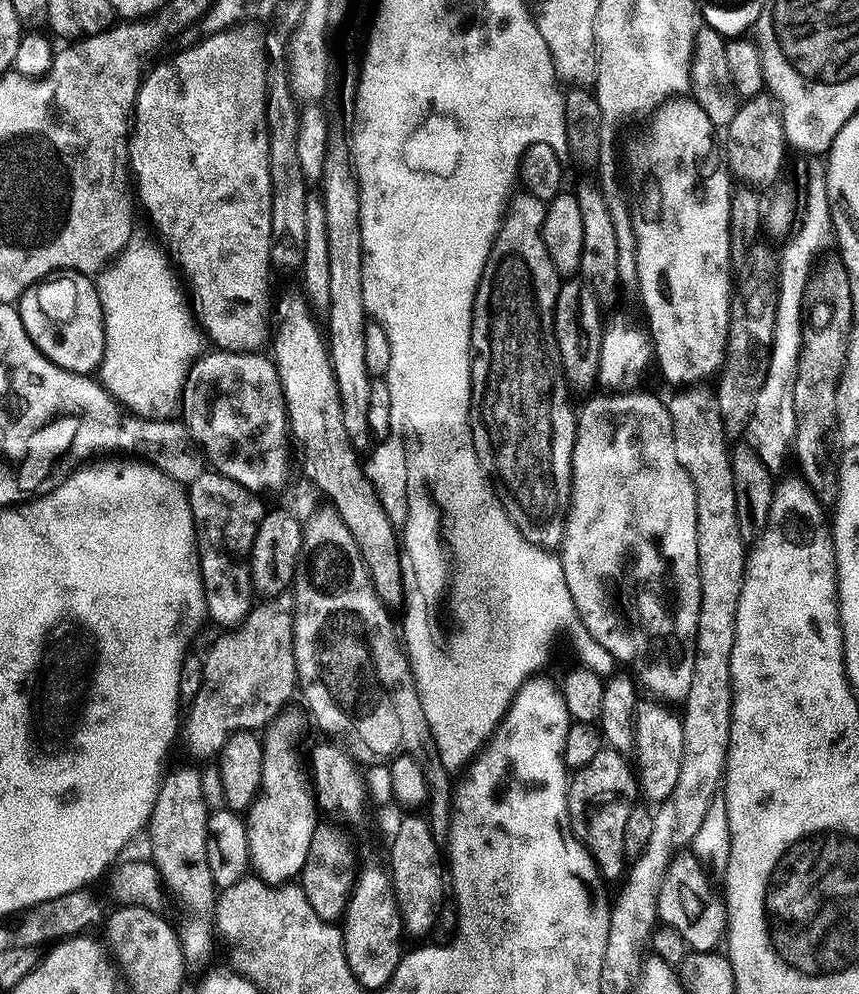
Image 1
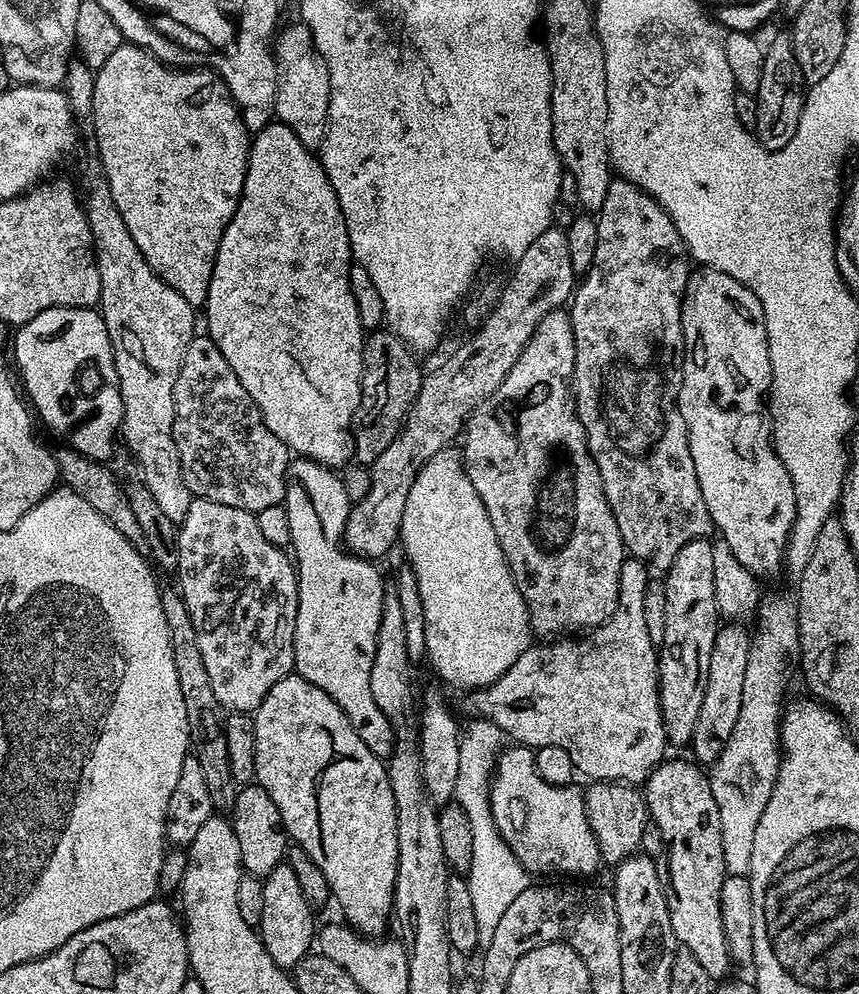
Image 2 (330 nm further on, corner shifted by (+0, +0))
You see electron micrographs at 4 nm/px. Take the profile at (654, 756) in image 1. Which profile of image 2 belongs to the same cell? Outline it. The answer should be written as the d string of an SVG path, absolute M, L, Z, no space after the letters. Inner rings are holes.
M708 538L691 540L678 550L678 558L666 570L664 580L664 633L658 636L660 709L669 745L691 745L702 694L706 694L706 674L710 674L710 653L718 627L714 598L714 550Z

